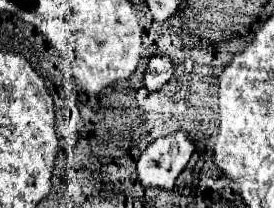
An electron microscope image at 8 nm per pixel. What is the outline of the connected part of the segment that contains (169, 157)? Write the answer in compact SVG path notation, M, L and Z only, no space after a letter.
M184 132L154 140L138 158L140 184L144 188L172 190L192 152L194 144Z

